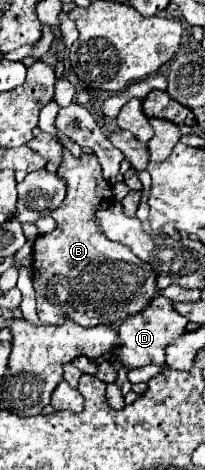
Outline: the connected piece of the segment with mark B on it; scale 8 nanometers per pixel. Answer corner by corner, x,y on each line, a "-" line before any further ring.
63,150
63,164
57,174
67,180
67,196
63,204
51,212
57,228
49,234
37,236
33,246
33,286
37,292
37,314
41,324
63,324
63,320
71,316
75,324
91,328
99,324
117,324
135,312
143,312
157,290
155,272
147,262
129,254
127,246
111,242
99,232
95,214
111,202
113,192
111,184
101,174
97,156
83,154
81,158
73,158
67,150

